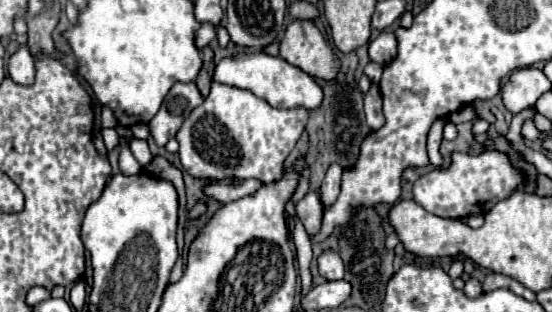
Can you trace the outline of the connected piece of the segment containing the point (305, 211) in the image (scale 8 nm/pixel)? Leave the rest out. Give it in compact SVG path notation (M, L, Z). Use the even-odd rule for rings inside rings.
M309 192L303 200L299 200L295 210L297 210L297 216L303 222L309 236L313 236L313 234L317 234L317 230L321 230L325 206L317 192Z

